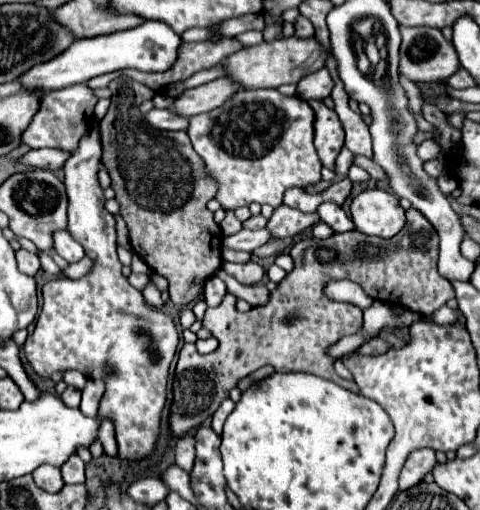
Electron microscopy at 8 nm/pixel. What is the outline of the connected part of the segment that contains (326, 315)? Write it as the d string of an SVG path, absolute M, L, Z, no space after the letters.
M414 207L406 211L406 225L398 237L382 239L360 231L336 233L328 239L310 237L298 241L290 249L290 255L294 259L294 269L270 293L266 305L252 307L248 313L238 313L236 297L226 293L218 307L208 309L208 331L218 339L216 351L202 355L194 343L185 343L180 350L168 419L172 437L182 437L204 425L240 379L268 363L280 373L312 373L358 393L356 383L342 379L334 371L336 359L328 355L328 347L362 329L362 311L356 305L338 303L324 293L326 283L332 279L350 279L373 299L390 301L390 305L401 303L401 307L420 315L430 315L454 297L450 281L436 269L438 235L430 221Z

